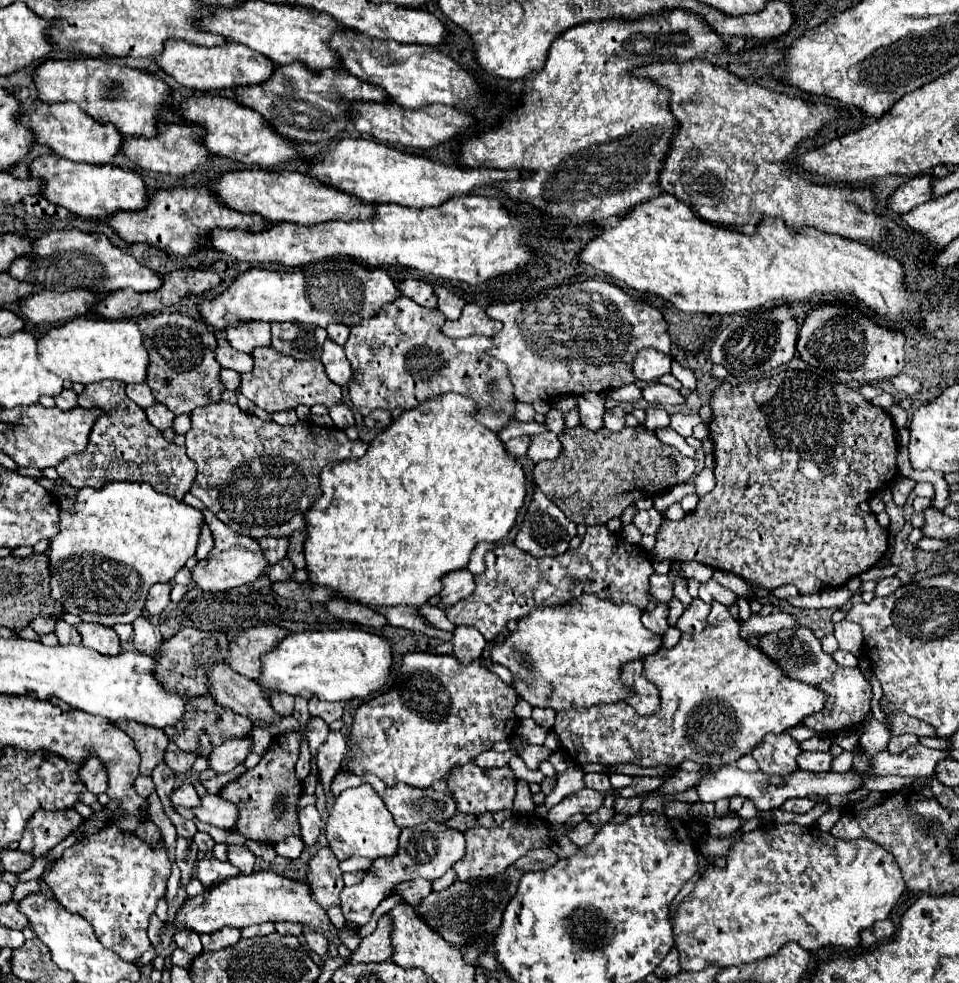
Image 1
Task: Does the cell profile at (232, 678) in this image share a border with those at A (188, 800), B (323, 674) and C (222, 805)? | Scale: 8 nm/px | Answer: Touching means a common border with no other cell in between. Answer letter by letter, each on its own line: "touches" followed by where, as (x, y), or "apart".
A: apart
B: touches (260, 688)
C: apart

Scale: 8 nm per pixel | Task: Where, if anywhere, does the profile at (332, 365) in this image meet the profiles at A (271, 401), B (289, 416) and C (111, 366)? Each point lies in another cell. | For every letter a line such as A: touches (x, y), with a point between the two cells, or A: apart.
A: touches (328, 375)
B: apart
C: apart

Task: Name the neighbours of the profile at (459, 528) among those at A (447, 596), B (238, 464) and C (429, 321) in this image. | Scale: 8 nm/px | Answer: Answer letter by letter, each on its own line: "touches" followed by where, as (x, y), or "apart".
A: touches (444, 576)
B: touches (317, 497)
C: touches (462, 395)

